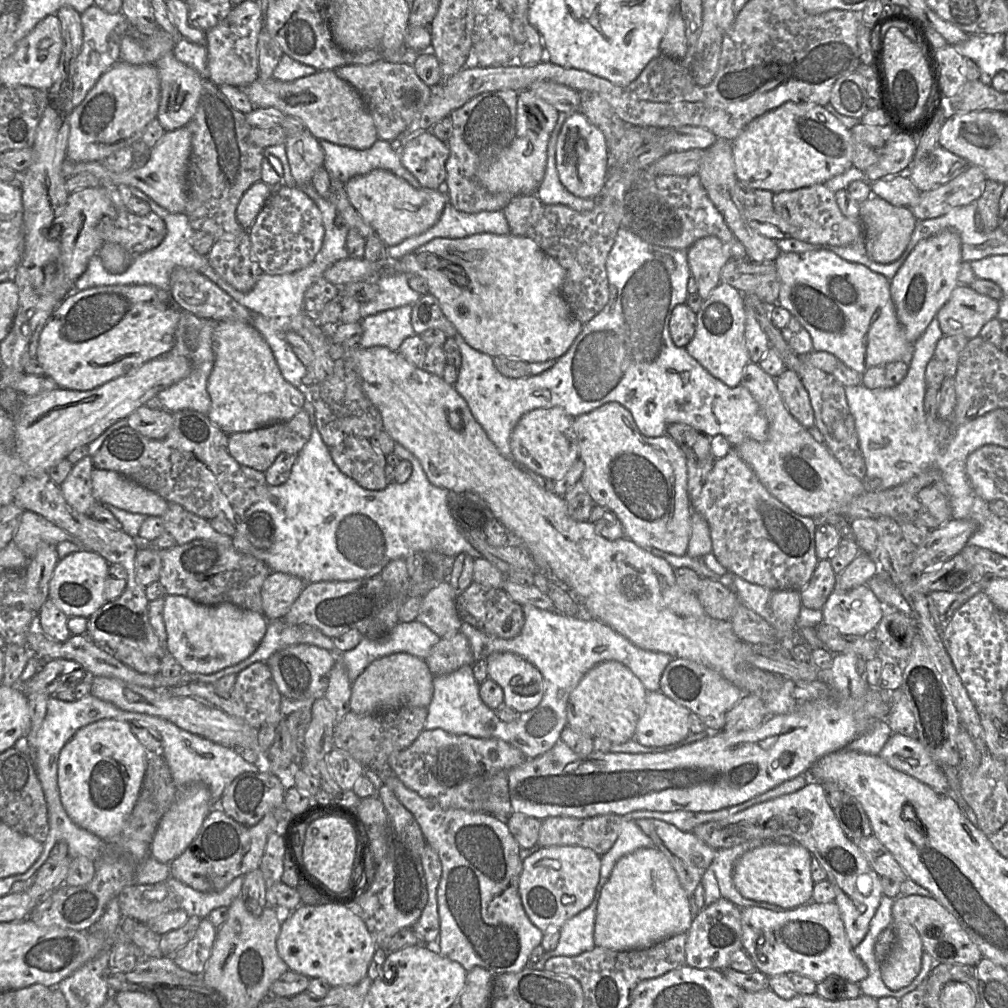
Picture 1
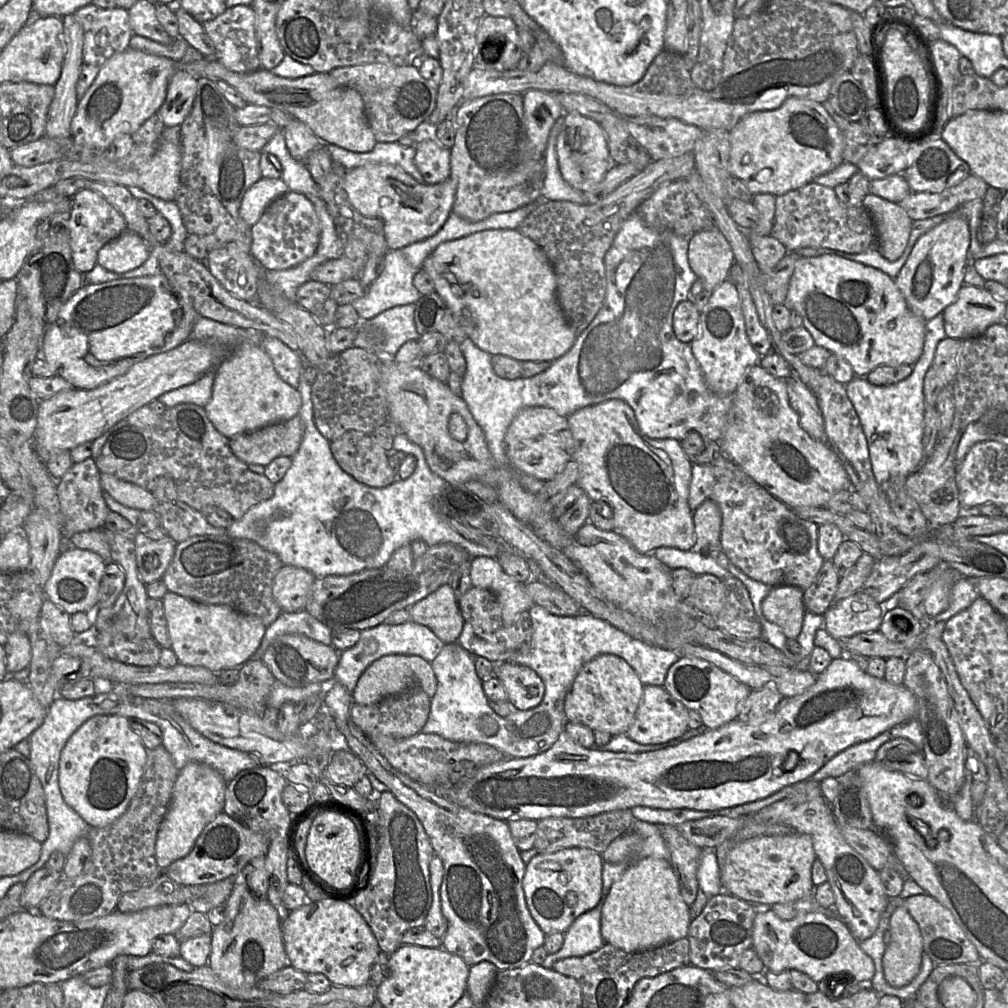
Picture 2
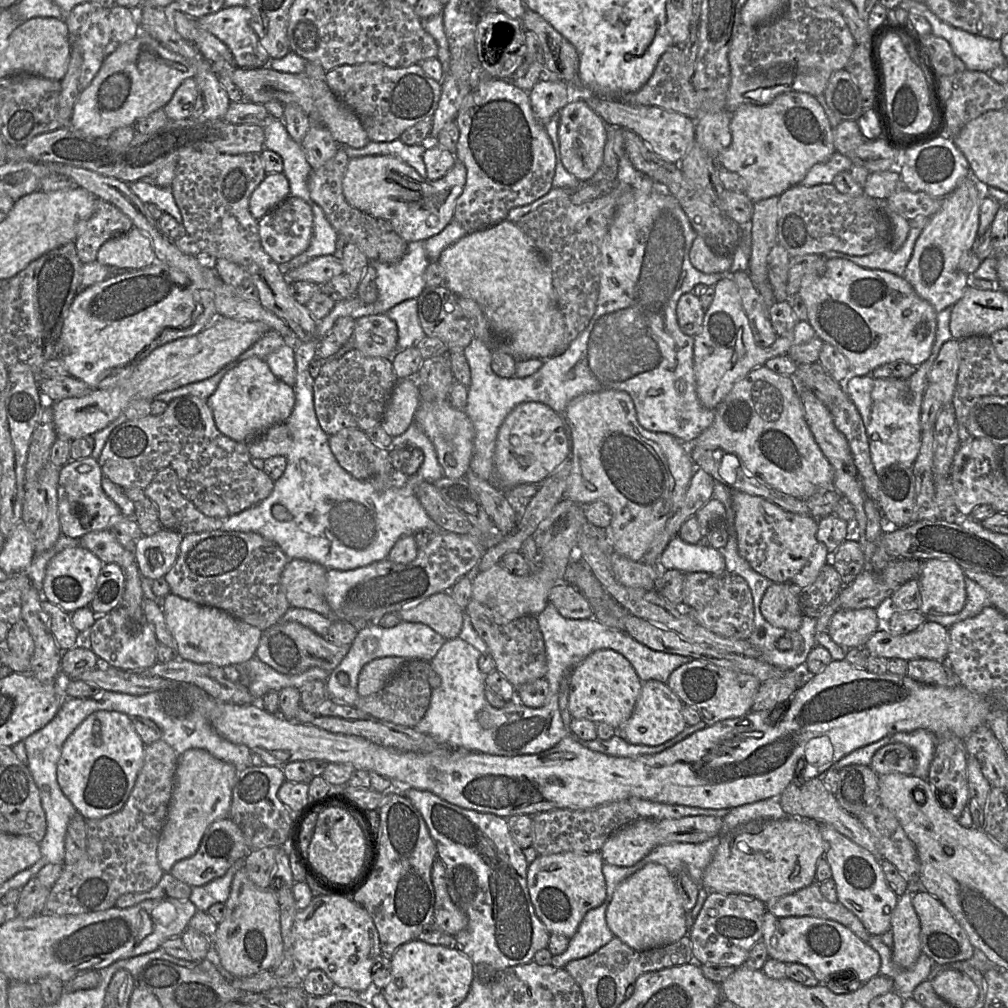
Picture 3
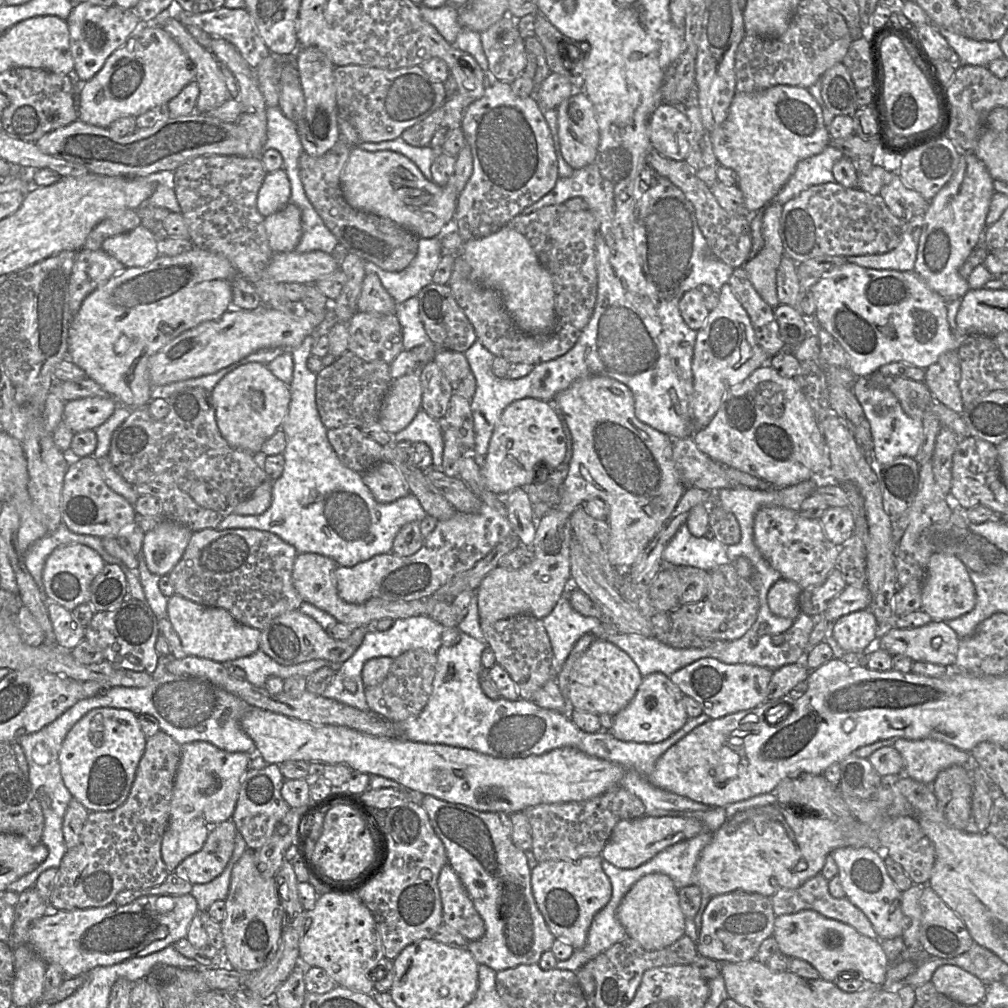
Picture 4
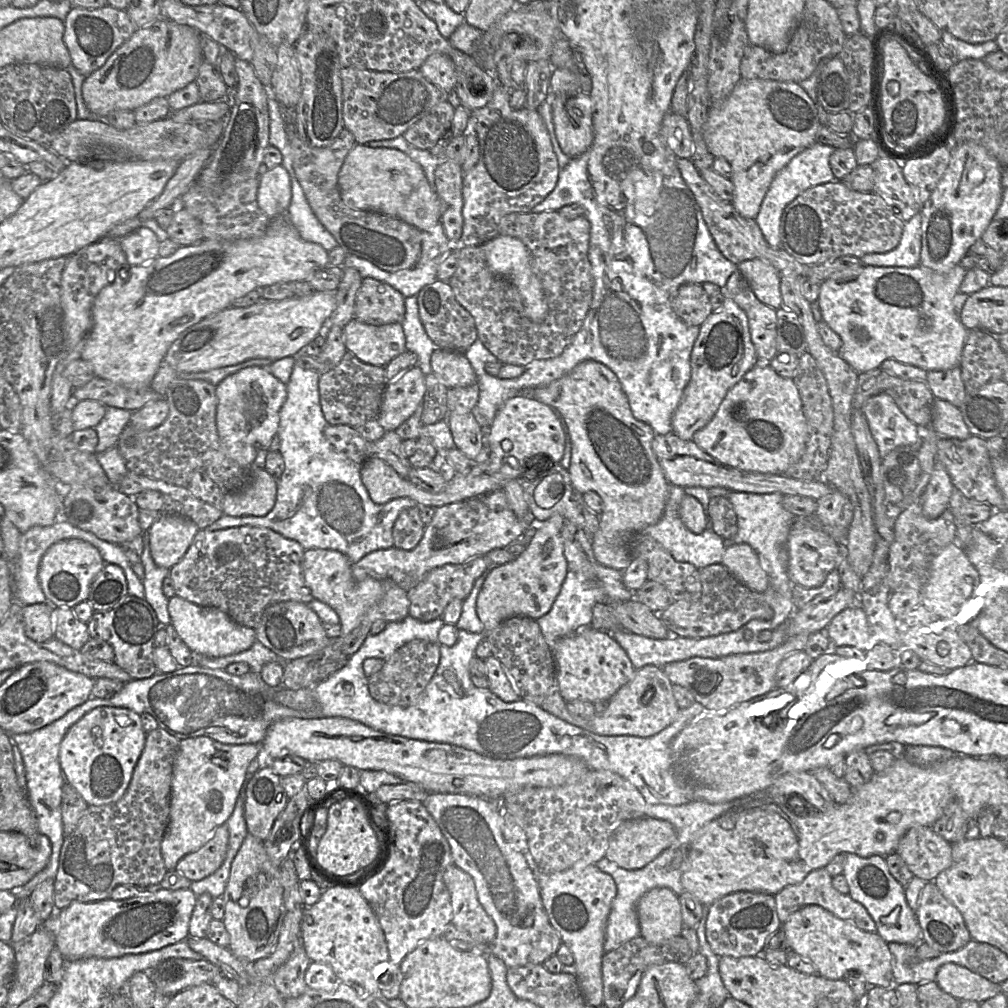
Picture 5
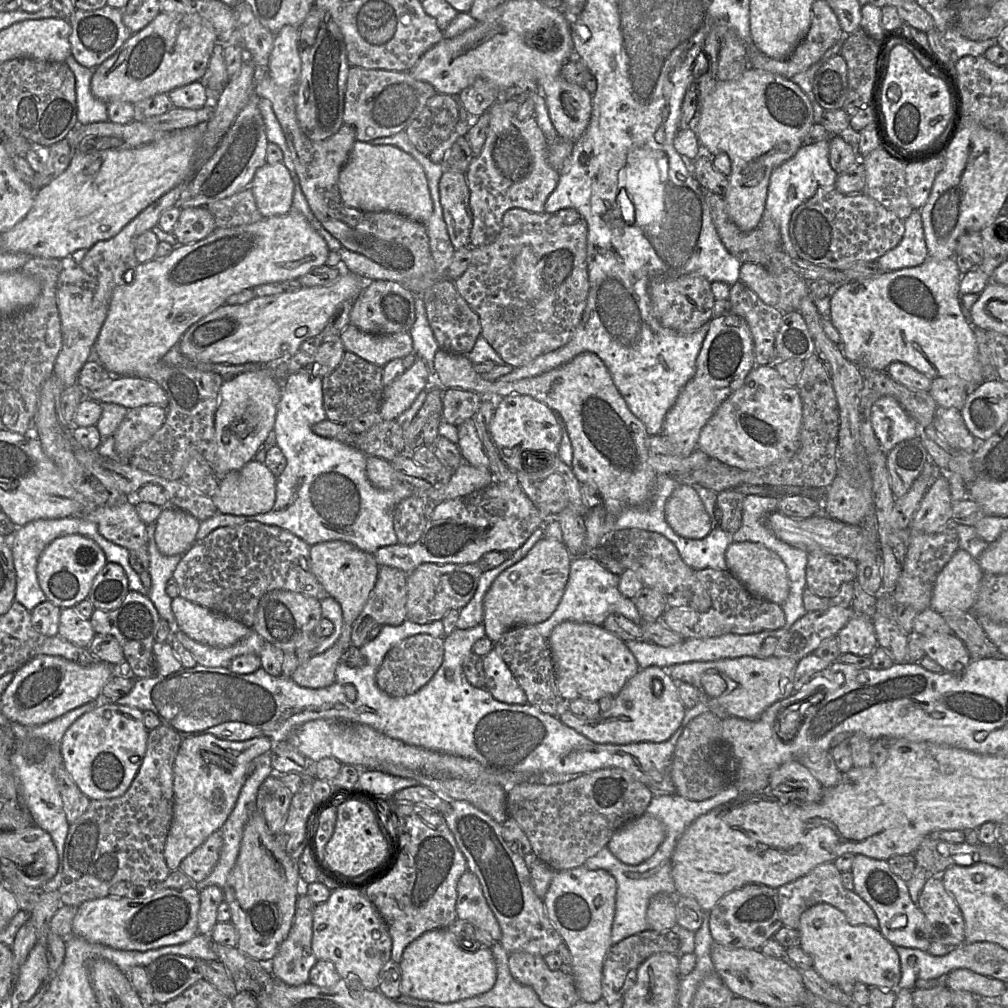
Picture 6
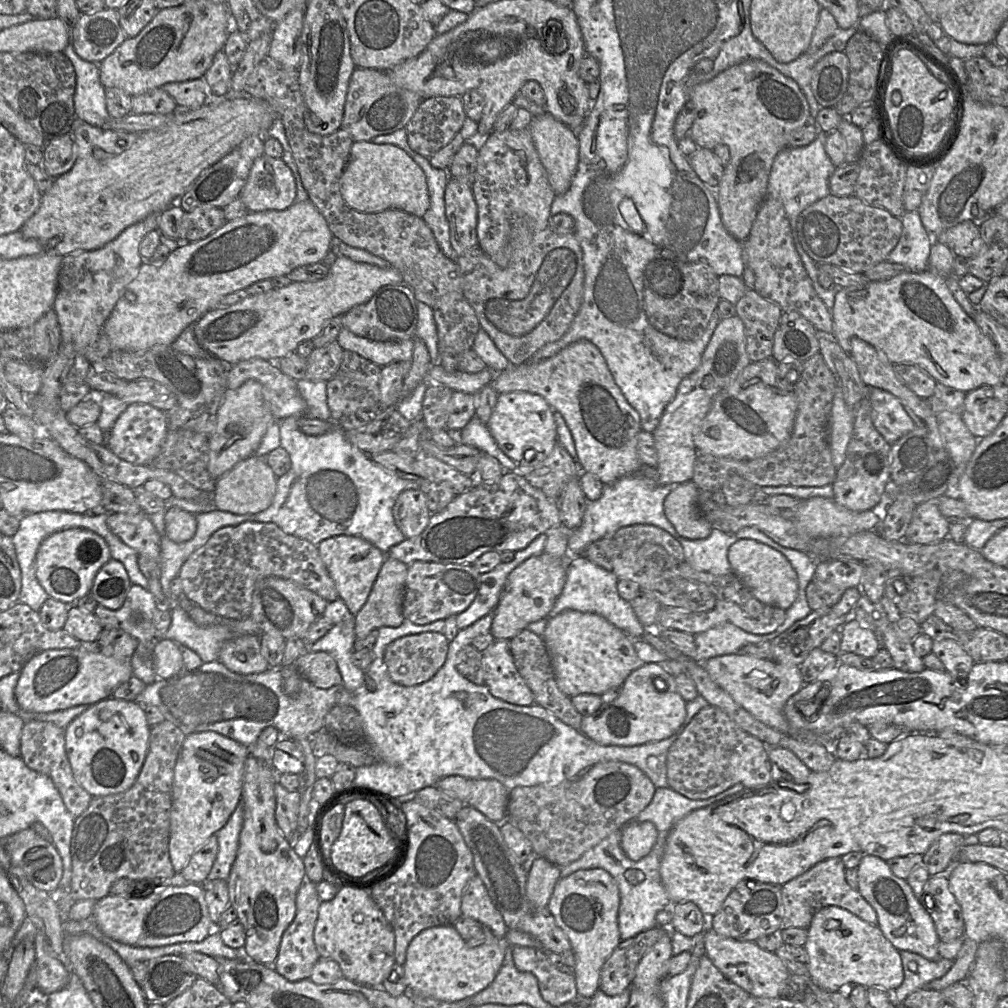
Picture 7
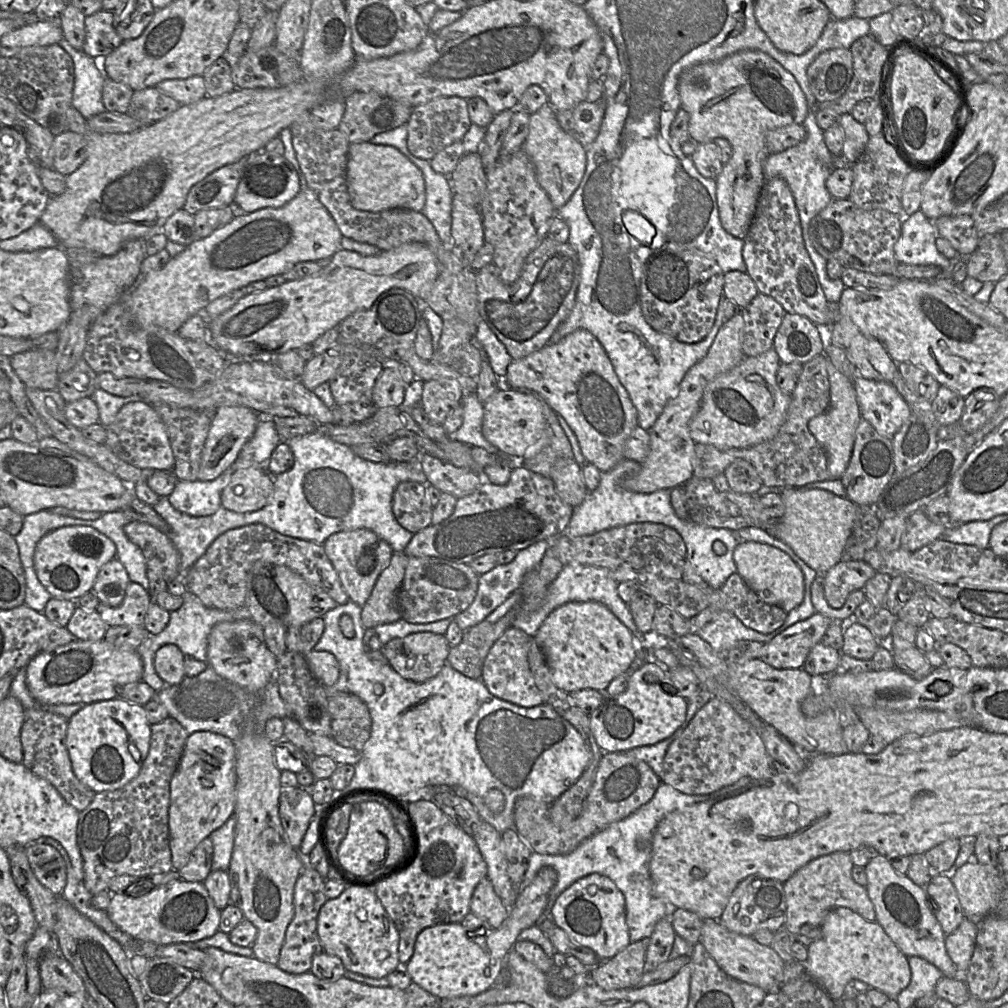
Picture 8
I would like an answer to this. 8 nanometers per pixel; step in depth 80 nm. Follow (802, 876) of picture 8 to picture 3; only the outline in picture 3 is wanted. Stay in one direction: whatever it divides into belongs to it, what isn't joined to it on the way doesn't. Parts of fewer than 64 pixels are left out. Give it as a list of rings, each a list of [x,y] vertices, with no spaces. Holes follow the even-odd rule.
[[[815,881],[792,894],[772,898],[765,905],[766,910],[776,917],[810,916],[829,919],[842,924],[866,943],[871,937],[851,911],[839,902],[827,901],[820,892],[819,883]]]

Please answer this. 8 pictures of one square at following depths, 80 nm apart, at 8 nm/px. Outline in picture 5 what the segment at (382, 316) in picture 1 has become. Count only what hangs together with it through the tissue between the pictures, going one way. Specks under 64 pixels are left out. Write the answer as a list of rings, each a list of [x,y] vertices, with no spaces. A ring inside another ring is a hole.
[[[417,295],[405,298],[405,316],[401,322],[406,350],[417,355],[418,366],[424,375],[432,372],[431,356],[439,347],[429,338],[419,316]]]

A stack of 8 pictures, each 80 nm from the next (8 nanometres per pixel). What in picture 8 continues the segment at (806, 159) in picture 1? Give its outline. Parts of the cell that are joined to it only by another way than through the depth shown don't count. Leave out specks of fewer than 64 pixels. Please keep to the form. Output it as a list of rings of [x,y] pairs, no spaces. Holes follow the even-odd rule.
[[[742,50],[719,61],[696,64],[685,69],[678,79],[681,108],[689,114],[688,136],[696,145],[725,138],[732,147],[729,161],[716,178],[716,200],[723,229],[730,235],[744,239],[756,212],[758,198],[765,183],[763,163],[768,156],[766,135],[789,124],[802,124],[808,112],[804,93],[794,76],[779,62],[760,50]]]

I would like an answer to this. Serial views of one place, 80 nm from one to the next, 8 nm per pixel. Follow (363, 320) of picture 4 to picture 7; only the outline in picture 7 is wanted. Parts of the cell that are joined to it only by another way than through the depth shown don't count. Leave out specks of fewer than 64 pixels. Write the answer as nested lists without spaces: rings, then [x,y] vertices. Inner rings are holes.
[[[344,327],[337,341],[343,350],[355,352],[380,367],[394,362],[412,361],[415,347],[413,339],[374,341],[357,336]]]

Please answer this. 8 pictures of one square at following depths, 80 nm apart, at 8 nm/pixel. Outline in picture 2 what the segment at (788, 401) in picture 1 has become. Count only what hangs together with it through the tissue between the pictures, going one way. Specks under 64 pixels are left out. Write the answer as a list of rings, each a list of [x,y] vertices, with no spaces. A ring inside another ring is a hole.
[[[792,376],[785,381],[789,403],[798,414],[801,427],[815,440],[825,442],[824,420],[814,393]]]

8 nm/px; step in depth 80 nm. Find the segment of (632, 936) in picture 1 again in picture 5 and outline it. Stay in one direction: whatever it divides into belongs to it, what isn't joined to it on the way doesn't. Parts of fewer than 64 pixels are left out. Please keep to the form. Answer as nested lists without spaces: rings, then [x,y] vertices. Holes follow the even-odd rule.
[[[666,887],[654,888],[637,903],[640,936],[648,943],[659,945],[681,935],[684,927],[677,896]]]

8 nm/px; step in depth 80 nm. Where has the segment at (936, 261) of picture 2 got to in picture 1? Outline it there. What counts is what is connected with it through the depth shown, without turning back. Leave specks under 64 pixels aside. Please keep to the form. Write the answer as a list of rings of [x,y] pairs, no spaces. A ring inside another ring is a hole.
[[[944,229],[921,240],[890,281],[890,293],[896,316],[909,341],[915,342],[924,333],[959,285],[958,275],[962,261],[959,234],[954,229]]]

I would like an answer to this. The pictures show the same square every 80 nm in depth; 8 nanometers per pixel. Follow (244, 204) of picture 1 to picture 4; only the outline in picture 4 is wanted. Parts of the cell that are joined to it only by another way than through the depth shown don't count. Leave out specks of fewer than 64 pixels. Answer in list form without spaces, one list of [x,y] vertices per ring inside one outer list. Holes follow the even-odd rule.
[[[283,168],[267,173],[257,195],[257,209],[265,218],[291,202],[291,184]]]

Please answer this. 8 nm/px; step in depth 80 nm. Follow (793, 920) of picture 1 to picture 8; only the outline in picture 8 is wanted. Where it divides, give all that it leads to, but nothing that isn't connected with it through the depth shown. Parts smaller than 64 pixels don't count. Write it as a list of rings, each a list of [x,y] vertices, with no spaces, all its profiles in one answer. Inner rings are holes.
[[[839,907],[830,911],[820,927],[822,938],[807,947],[808,958],[804,965],[808,976],[834,1001],[841,1001],[847,995],[852,981],[863,982],[894,999],[909,985],[908,957],[876,921],[867,921],[852,910]]]

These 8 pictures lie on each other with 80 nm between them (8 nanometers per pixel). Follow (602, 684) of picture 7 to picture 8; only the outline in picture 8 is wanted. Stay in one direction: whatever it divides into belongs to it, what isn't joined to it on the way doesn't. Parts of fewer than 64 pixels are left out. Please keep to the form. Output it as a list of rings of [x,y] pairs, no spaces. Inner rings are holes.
[[[596,601],[568,602],[556,608],[543,621],[534,639],[545,655],[554,684],[567,693],[582,689],[605,693],[612,680],[636,663],[633,634],[609,608]]]

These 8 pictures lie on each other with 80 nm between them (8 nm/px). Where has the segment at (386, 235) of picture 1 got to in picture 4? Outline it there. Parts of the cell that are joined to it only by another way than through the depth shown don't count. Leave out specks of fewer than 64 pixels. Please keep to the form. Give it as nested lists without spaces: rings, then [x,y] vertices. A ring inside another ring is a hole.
[[[468,144],[456,157],[453,175],[444,186],[428,181],[419,168],[404,155],[389,151],[368,152],[351,149],[342,170],[342,195],[352,208],[388,218],[412,232],[417,238],[434,238],[454,217],[457,200],[473,171],[473,158]]]

